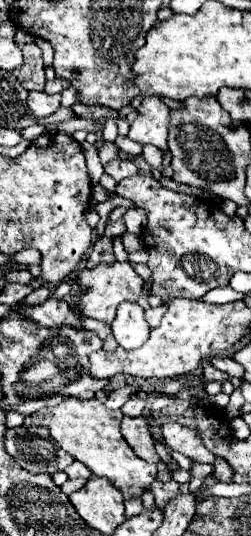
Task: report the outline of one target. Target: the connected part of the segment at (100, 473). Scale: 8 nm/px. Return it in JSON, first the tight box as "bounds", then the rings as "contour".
{"bounds":[24,397,158,499],"contour":[[[66,397],[56,407],[46,407],[34,415],[28,415],[24,421],[24,427],[26,429],[32,429],[32,427],[50,429],[54,441],[66,453],[82,461],[96,477],[110,479],[112,485],[122,491],[124,499],[134,499],[134,497],[140,497],[148,489],[148,485],[156,481],[158,469],[156,465],[140,461],[140,457],[136,457],[132,447],[124,441],[120,433],[122,417],[124,417],[122,411],[106,409],[98,399],[82,401],[76,397]]]}

